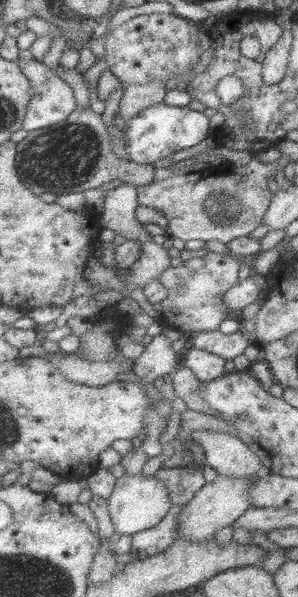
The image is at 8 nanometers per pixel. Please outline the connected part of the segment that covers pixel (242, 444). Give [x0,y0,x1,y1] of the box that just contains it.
[191,429,263,478]

